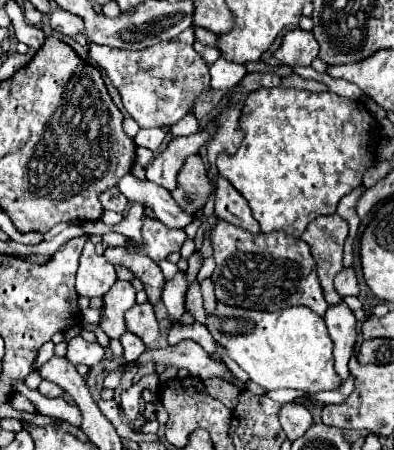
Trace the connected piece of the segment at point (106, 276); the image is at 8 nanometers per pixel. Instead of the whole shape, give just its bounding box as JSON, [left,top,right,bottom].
[75,241,117,297]

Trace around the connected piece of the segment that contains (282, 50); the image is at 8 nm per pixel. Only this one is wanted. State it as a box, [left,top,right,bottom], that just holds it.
[273,29,319,65]

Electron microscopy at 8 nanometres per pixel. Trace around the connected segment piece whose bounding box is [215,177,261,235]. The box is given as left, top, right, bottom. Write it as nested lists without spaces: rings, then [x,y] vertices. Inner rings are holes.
[[[223,177],[217,179],[215,215],[217,215],[217,219],[233,223],[233,225],[237,225],[237,227],[241,227],[253,235],[261,233],[261,229],[253,221],[249,205],[245,203],[245,197],[241,197],[241,193],[237,193],[237,189],[231,187],[231,183],[225,181]]]

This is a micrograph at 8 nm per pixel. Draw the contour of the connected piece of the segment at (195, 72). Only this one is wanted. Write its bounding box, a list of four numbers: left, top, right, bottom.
[89,29,209,127]

